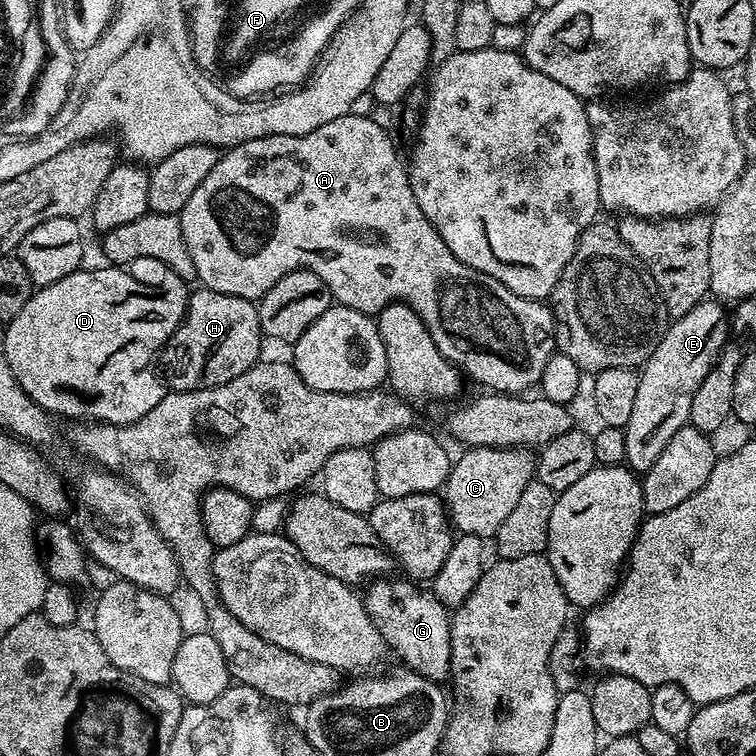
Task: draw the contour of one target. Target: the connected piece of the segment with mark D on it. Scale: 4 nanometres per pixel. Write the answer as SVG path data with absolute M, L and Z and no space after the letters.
M138 258L135 267L145 268L148 271L148 277L144 281L140 281L138 277L131 276L131 271L125 270L120 266L103 266L104 268L92 268L81 270L70 274L66 278L62 278L53 284L45 284L37 287L33 291L30 302L26 302L26 306L22 306L22 310L18 310L18 314L13 320L7 321L4 332L4 348L2 354L6 358L6 362L10 366L10 370L14 374L14 378L18 382L18 386L25 392L29 398L38 406L42 406L53 417L69 416L72 422L99 422L102 424L133 424L138 422L138 418L142 418L146 414L150 414L150 410L154 410L154 406L158 406L158 402L162 402L166 391L165 385L160 385L160 380L151 372L148 367L152 364L152 359L156 356L156 351L160 347L167 345L171 341L172 336L176 332L176 327L180 324L180 320L184 316L184 311L188 305L190 295L189 285L182 278L178 278L178 274L174 274L174 270L170 270L170 266L166 266L162 262L158 262L154 258Z

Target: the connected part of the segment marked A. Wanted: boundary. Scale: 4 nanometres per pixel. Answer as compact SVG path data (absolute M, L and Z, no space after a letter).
M349 114L342 118L334 118L334 122L326 122L326 126L318 126L318 130L310 130L310 134L301 136L267 136L266 138L254 138L250 142L242 142L238 146L227 149L219 157L217 164L201 184L194 194L190 195L190 200L178 213L180 225L182 226L182 238L186 238L186 250L190 250L190 258L194 258L194 270L196 280L203 287L210 290L218 290L222 294L234 294L238 298L256 302L260 297L278 282L286 274L290 274L299 268L310 270L326 282L330 290L333 301L336 304L344 304L347 308L353 308L359 312L369 314L379 314L388 304L408 304L422 318L426 330L430 330L430 338L434 338L434 346L442 350L442 354L453 366L460 369L465 377L477 380L481 384L481 389L491 390L496 394L524 394L527 388L535 389L542 378L542 370L546 370L546 362L550 362L553 352L557 351L556 346L556 318L552 315L552 309L547 303L522 298L514 294L498 278L490 278L490 274L482 274L466 262L454 258L450 246L442 242L436 227L422 214L422 206L414 198L414 190L408 181L408 170L405 161L400 161L400 156L396 153L396 148L392 145L392 140L388 137L388 132L376 120L371 120L368 116L356 116Z

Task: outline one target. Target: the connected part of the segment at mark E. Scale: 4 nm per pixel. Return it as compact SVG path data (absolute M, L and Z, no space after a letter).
M705 298L685 316L671 321L661 335L658 346L639 369L638 394L634 397L634 411L623 429L627 467L643 474L658 462L658 454L666 450L666 442L689 423L690 406L698 386L715 366L720 351L730 340L730 316L725 305L715 298Z

